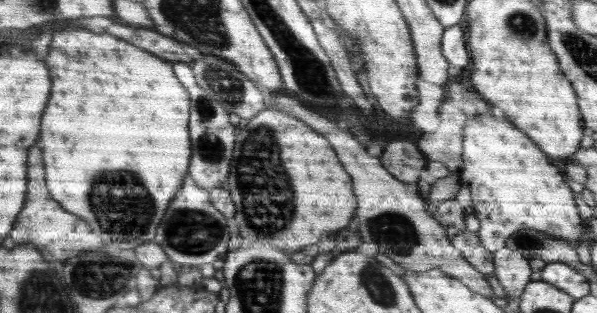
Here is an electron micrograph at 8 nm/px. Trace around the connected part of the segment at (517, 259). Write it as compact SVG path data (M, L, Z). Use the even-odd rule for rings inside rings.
M504 246L493 253L496 263L496 278L508 296L521 296L525 288L531 283L530 274L532 269L521 253L510 250Z

